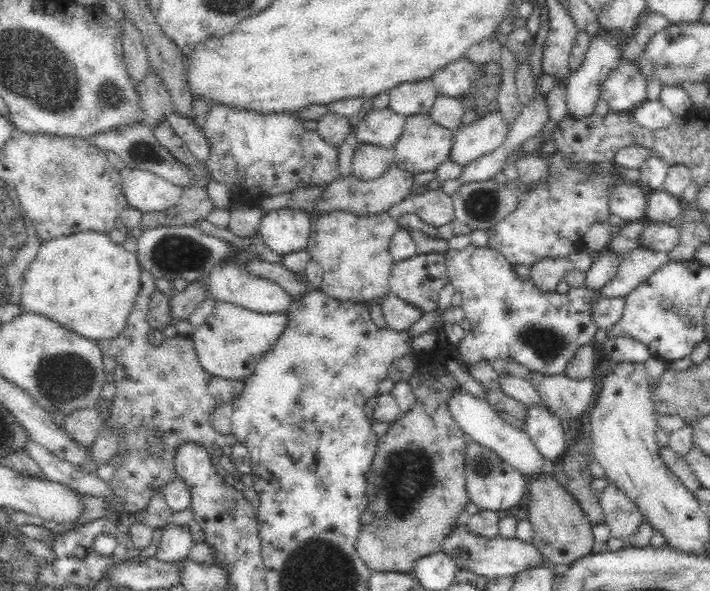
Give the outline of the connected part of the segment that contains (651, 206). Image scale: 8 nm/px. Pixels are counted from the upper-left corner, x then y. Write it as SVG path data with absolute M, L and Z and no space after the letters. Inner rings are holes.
M654 190L648 196L644 220L648 222L671 223L682 215L683 200L672 196L669 192Z

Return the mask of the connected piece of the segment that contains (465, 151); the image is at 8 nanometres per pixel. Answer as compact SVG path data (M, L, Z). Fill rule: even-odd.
M494 110L474 120L470 126L461 126L453 131L449 159L463 167L475 158L500 148L509 132L510 127L502 119L500 111Z

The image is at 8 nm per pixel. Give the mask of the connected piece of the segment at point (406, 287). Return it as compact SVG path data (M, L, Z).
M416 254L406 260L395 262L391 268L389 284L390 293L415 306L422 315L437 310L440 291L450 284L445 255Z

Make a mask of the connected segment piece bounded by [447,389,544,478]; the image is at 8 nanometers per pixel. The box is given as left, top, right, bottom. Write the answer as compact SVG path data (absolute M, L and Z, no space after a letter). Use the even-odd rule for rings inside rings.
M461 389L454 392L447 401L447 410L452 413L454 421L471 440L493 450L506 464L519 474L526 477L536 477L544 472L544 457L532 443L528 433L522 429L506 424L500 415L484 399L475 397L468 391Z

